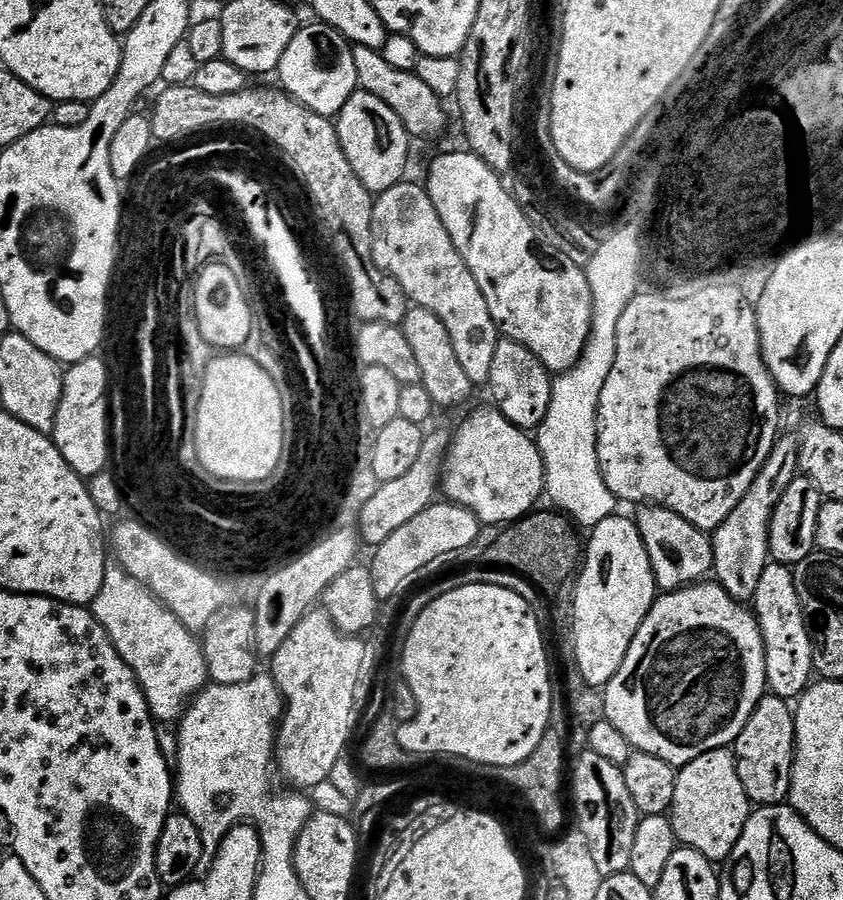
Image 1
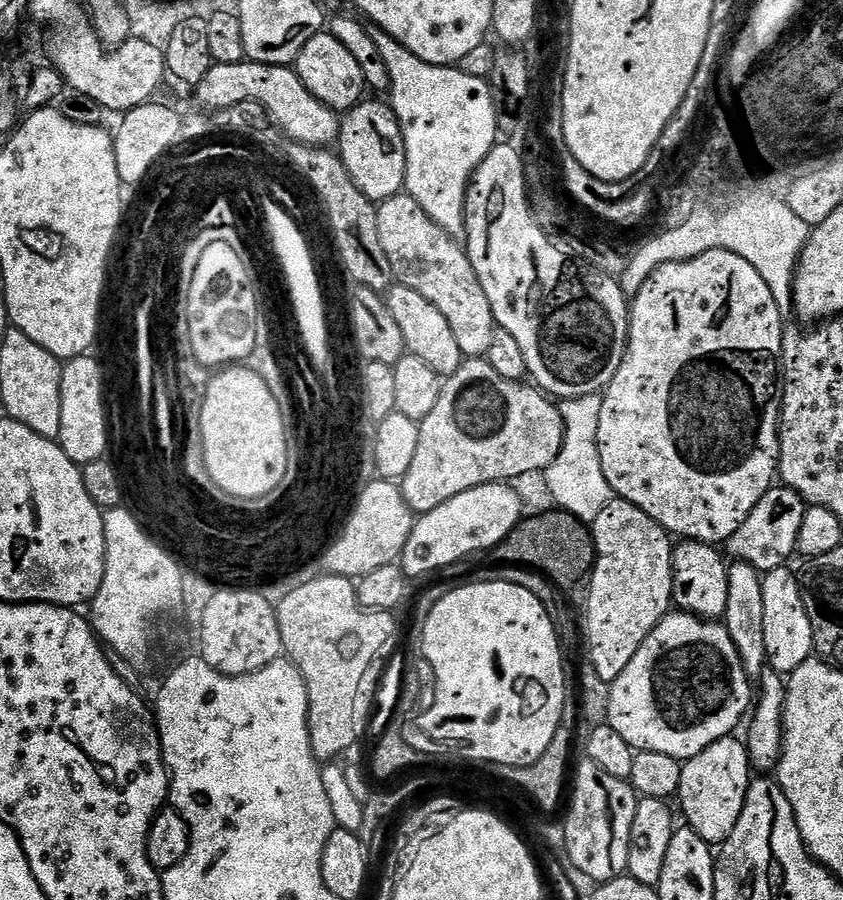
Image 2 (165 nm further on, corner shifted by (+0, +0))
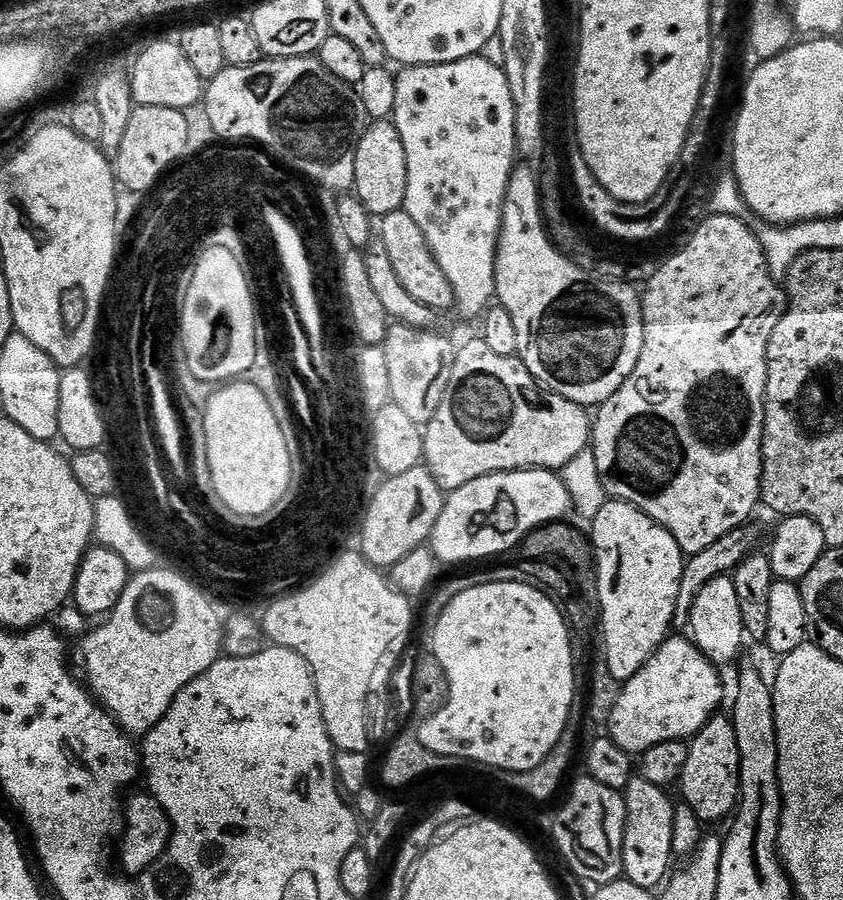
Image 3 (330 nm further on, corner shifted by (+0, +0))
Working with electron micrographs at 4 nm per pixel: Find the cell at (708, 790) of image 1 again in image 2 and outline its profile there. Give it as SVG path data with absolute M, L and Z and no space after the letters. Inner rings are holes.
M735 735L722 738L702 754L683 761L682 782L678 793L680 808L684 811L687 827L692 828L698 838L713 846L723 845L730 838L734 826L744 809L748 785L754 779L754 769L748 762L748 746Z

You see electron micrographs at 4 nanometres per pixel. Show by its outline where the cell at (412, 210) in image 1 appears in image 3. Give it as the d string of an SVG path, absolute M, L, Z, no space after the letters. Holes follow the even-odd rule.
M401 210L379 217L378 239L386 246L386 254L390 254L394 274L398 274L402 287L417 302L422 302L427 308L437 310L451 309L455 305L454 290L450 286L446 274L442 274L442 266L438 266L422 230L418 230L418 222L414 222L414 218L410 218L408 212Z

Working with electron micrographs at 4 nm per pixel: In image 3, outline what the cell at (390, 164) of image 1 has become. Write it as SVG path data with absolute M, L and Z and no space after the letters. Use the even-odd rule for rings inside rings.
M391 119L377 120L365 127L364 136L358 142L356 151L354 178L354 195L373 217L379 218L403 209L408 185L406 146L402 146L402 138Z

